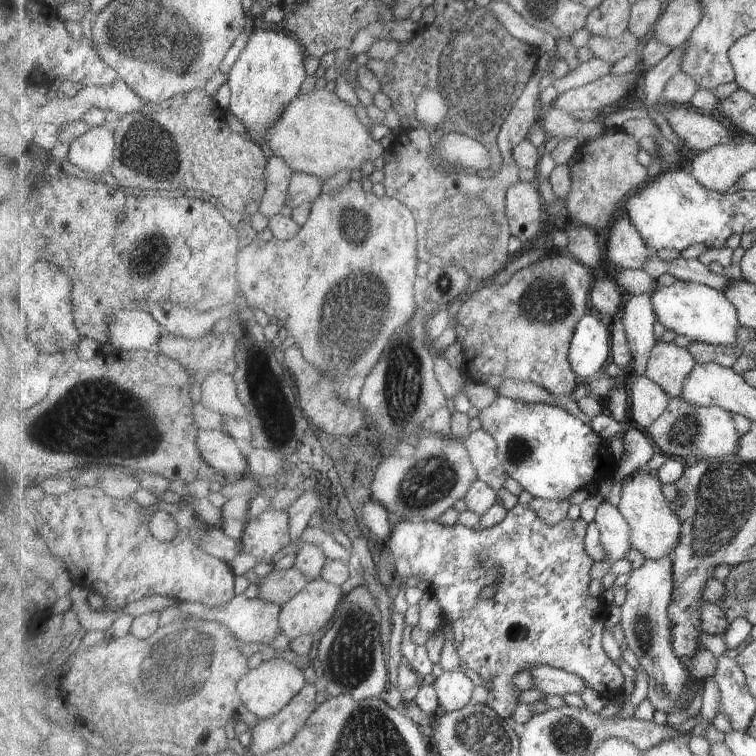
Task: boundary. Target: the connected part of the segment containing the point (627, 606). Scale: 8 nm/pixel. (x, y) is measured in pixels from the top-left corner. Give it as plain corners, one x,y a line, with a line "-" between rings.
667,554
659,559
646,559
641,568
630,572
624,585
627,587
627,600
620,607
622,627
627,645
637,656
639,664
645,669
648,678
648,700
655,710
673,712
673,708
685,710
691,700
685,700
689,694
692,675
683,660
677,656
671,640
671,618
669,606
673,602
674,564
672,555

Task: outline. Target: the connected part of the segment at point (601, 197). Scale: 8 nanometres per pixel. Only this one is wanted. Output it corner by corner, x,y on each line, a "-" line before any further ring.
621,127
607,128
603,136
580,146
570,162
572,187
565,199
568,219
594,230
607,228
615,210
623,210
633,194
649,186
649,170
639,162
641,148
639,140

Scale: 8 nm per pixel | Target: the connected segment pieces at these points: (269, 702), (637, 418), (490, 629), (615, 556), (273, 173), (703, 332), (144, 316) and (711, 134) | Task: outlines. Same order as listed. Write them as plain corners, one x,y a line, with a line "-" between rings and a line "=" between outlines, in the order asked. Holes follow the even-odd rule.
280,656
270,661
263,661
259,666
239,677
237,690
244,706
258,719
268,719
280,713
303,689
307,680
303,670
291,659
=
630,377
631,418
646,430
667,410
671,396
647,377
=
519,502
510,509
507,518
485,529
469,528
465,526
463,522
455,524
455,526
443,526
437,521
421,521
421,522
401,522
397,526
393,526
391,530
391,538
388,540
388,548
392,552
392,556
395,560
397,573
401,577
416,576
420,580
427,580
429,582
429,590
434,593
439,600
439,606
443,610
443,618
445,622
451,622
453,626
453,632
455,632
455,646
459,650
459,656
461,658
462,666
464,670
474,670
477,672
483,680
485,680
485,686
489,689
489,702
491,708
494,708
499,716
511,720
511,714
515,712
517,704
519,702
520,690
512,683
511,678
523,670
532,671
535,670
535,666
549,665
553,668
563,669
570,673
575,673
583,677
583,680
587,682
587,687
596,690
599,695
609,701
613,701
623,684
625,684
625,675
620,667
607,656
605,648
603,648
603,630
605,630
605,622
609,613
609,604
600,597
593,597
589,594
589,584
591,584
591,568
593,568
593,558
585,552
585,536
587,536
587,526
589,526
586,520
583,520
580,516
578,519
571,520
571,518
565,518
565,521
559,522
559,524
549,524
545,522
543,518
530,505
524,505
-
491,586
496,588
497,591
494,596
489,599
479,597
479,590
485,587
=
606,500
597,510
594,522
599,528
601,543
608,553
607,559
613,563
627,558
631,552
631,528
619,507
609,504
=
273,155
266,166
266,192
260,206
260,214
269,216
281,214
288,201
289,186
294,170
284,158
=
677,280
671,286
659,286
652,294
653,308
657,320
677,335
684,334
697,342
705,344
736,344
740,330
740,315
737,307
724,295
705,283
=
120,309
109,324
109,343
120,352
157,350
165,333
151,314
141,309
=
673,105
663,110
663,113
677,136
693,150
705,151
727,142
736,144
734,129
723,126
713,117
695,112
690,106

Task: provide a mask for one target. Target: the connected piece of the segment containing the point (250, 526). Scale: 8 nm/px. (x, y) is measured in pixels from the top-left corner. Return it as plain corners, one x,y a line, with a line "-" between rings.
268,507
244,521
240,538
243,554
249,554
260,563
271,564
273,556
291,543
289,514
285,509

